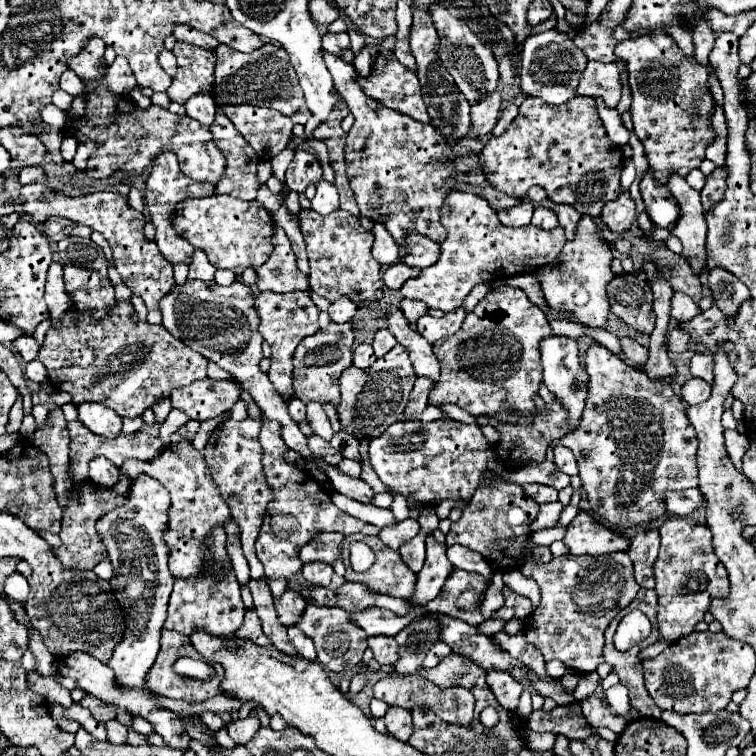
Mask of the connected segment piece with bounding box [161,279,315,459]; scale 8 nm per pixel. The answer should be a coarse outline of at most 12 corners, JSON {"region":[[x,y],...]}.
{"region":[[187,279],[161,299],[173,337],[231,373],[283,441],[315,459],[261,371],[245,283]]}

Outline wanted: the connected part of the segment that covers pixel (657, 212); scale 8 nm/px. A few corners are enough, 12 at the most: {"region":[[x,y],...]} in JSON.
{"region":[[647,169],[639,183],[655,227],[673,229],[679,205]]}

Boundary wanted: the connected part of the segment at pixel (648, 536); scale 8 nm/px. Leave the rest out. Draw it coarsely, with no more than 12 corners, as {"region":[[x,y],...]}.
{"region":[[637,533],[629,557],[643,589],[655,589],[659,533]]}

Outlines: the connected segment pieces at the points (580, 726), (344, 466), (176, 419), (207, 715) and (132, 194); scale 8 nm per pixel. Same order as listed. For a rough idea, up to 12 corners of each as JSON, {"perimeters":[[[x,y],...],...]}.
{"perimeters":[[[567,707],[533,711],[533,731],[587,739],[587,723]],[[343,459],[335,465],[345,475],[361,475],[361,463]],[[173,408],[158,425],[159,438],[170,444],[177,428],[190,421],[188,415]],[[203,711],[199,717],[209,729],[223,727],[223,719],[217,713]],[[129,186],[129,205],[137,211],[145,209],[143,193]]]}

